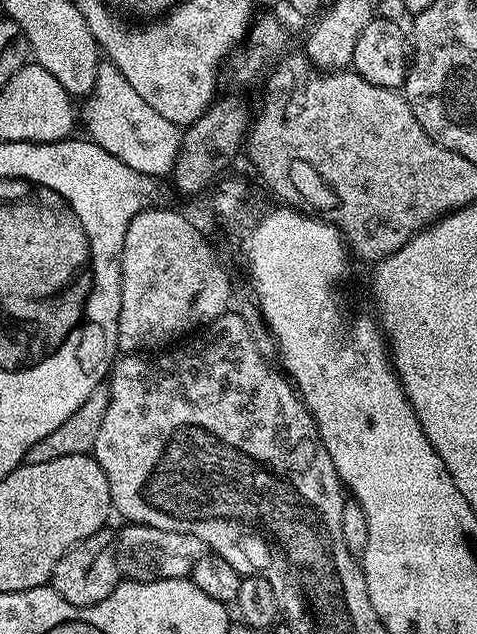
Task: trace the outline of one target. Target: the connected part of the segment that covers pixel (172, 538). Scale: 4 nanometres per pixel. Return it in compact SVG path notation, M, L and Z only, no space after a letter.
M125 523L123 527L116 532L116 561L121 577L130 580L182 580L191 577L198 558L206 554L203 542L194 538L194 534L158 530L149 524Z

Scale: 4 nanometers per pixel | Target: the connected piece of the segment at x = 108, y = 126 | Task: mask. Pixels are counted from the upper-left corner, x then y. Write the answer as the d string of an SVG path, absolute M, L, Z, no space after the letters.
M102 62L94 78L92 92L83 101L84 124L88 127L87 135L102 150L114 154L118 162L126 162L130 170L147 178L149 176L167 177L180 153L181 129L171 124L158 110L153 110L142 99L134 86L122 78L118 66Z

